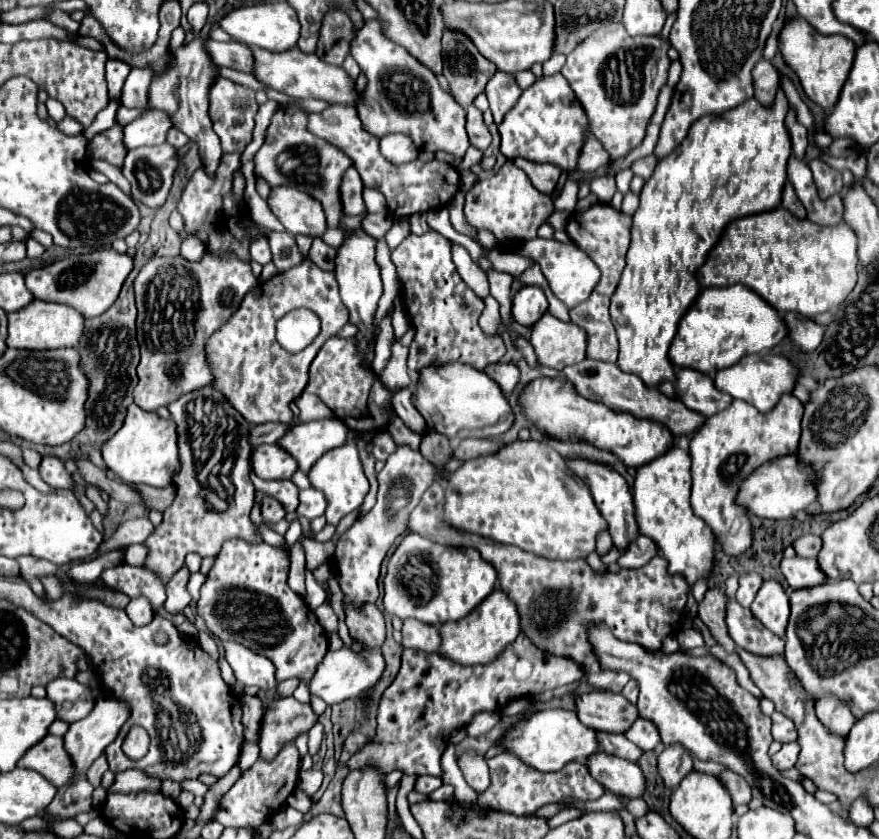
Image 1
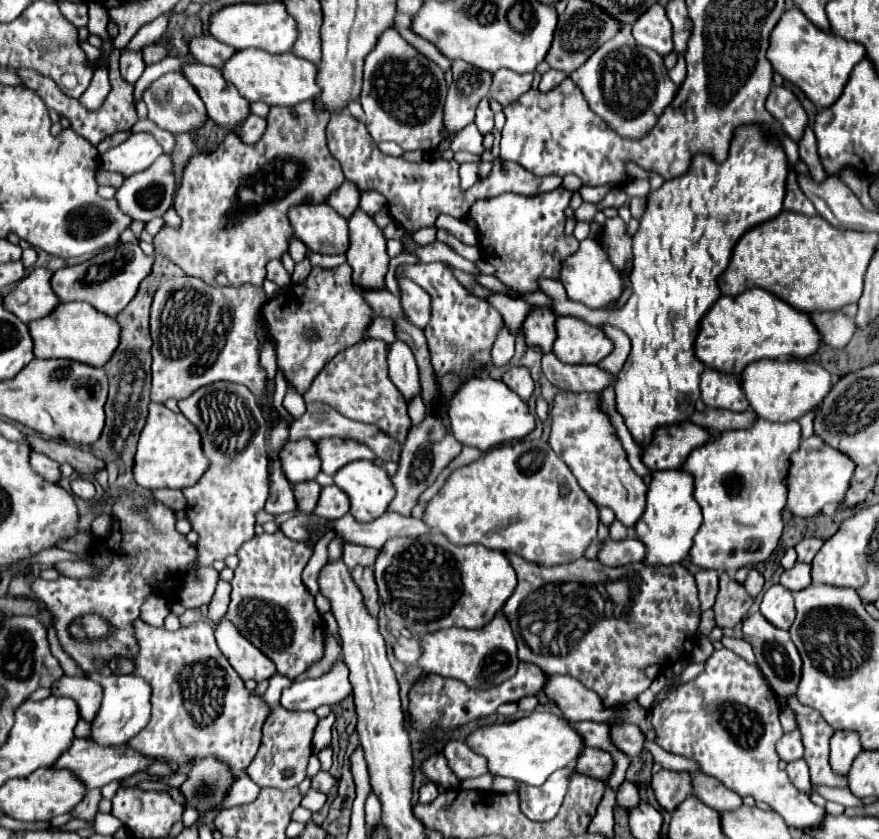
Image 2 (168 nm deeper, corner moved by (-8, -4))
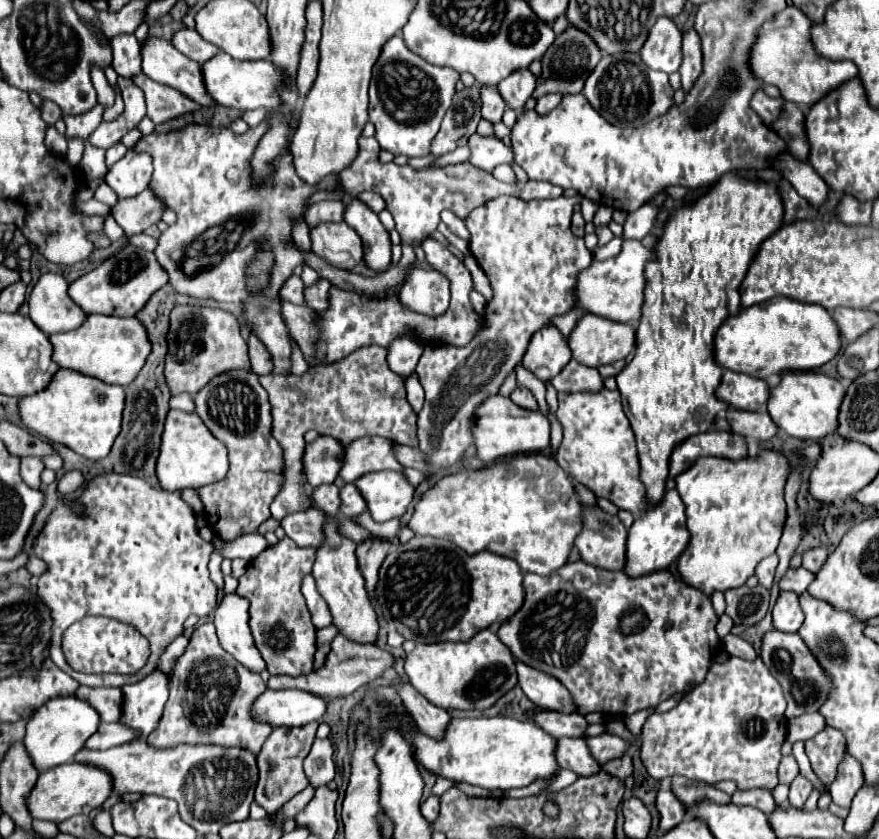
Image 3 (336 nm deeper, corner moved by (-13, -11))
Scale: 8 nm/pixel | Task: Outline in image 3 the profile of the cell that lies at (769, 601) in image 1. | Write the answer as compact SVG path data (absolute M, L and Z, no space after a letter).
M781 591L779 599L773 607L773 625L785 633L797 633L803 623L803 611L799 607L797 593Z

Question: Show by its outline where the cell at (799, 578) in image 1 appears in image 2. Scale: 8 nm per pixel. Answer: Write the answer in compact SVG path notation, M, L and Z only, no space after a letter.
M796 562L794 568L782 572L782 576L780 576L780 584L786 586L788 590L792 590L792 592L804 590L804 588L808 588L808 586L812 584L812 576L810 576L810 572L812 572L810 564Z

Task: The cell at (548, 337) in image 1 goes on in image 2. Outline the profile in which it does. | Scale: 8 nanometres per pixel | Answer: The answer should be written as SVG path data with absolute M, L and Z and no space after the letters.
M572 316L556 318L556 334L552 352L564 364L598 364L612 348L600 328Z

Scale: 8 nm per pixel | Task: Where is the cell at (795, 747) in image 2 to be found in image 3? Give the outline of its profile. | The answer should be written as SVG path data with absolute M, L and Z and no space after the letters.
M793 755L789 757L783 757L781 759L781 765L779 765L779 783L785 783L785 785L791 785L791 781L799 775L799 765L795 761Z

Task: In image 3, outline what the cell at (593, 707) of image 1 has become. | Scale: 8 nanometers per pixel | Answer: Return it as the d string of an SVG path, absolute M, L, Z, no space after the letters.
M517 661L517 675L519 675L519 687L537 707L559 709L561 713L569 711L575 713L571 697L567 697L567 689L563 689L563 685L555 677L539 669L531 669L523 661Z

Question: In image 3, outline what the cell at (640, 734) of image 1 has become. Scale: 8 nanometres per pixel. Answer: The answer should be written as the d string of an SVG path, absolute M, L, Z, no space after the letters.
M603 733L603 735L597 735L597 737L589 737L587 739L587 747L593 755L593 759L603 765L615 757L621 757L621 753L625 753L629 749L629 743L617 735L609 735L609 733Z

